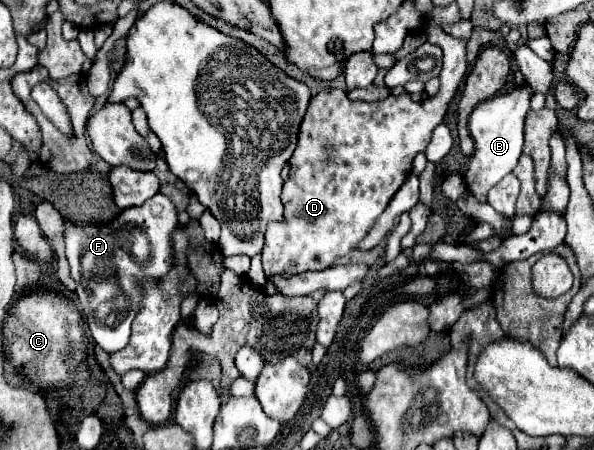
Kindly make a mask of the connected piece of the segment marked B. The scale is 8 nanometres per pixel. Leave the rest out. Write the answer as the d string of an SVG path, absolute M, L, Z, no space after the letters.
M520 86L504 96L494 96L478 104L470 116L468 128L474 138L476 150L474 156L470 158L470 166L464 180L466 180L466 190L480 204L488 202L488 190L496 186L504 176L508 176L518 164L518 158L522 154L522 126L524 126L526 112L530 108L530 96L532 90L528 86Z

